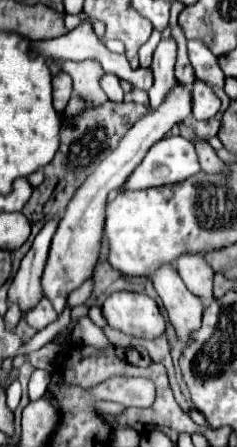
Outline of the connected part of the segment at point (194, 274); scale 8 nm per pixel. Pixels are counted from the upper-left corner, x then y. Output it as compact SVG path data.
M195 254L195 256L181 256L175 262L175 268L181 276L181 280L185 282L185 286L199 296L201 300L213 300L213 274L211 266L207 266L207 262L203 260L203 254Z

